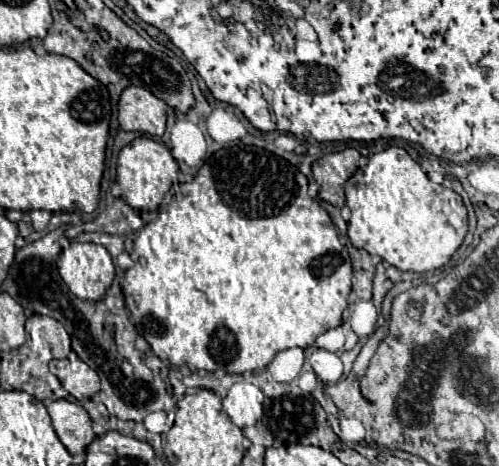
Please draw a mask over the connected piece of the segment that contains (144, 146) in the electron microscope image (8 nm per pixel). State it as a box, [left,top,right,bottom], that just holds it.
[117,137,179,211]

